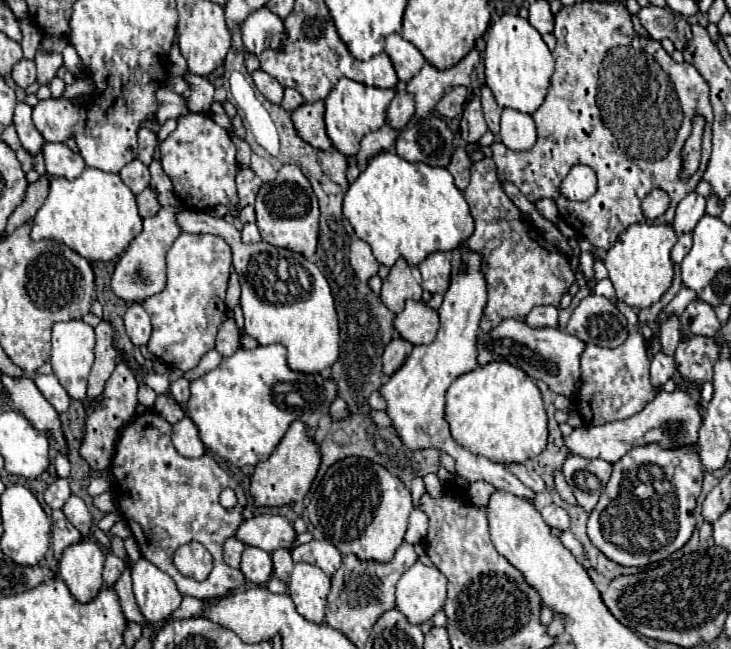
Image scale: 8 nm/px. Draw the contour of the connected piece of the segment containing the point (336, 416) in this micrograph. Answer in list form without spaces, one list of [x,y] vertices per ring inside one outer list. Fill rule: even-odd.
[[[336,398],[336,400],[330,404],[330,418],[332,418],[332,420],[342,420],[342,418],[346,418],[346,402],[342,402],[342,398]]]

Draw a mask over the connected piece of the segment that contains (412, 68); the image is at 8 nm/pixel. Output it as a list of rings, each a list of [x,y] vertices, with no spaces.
[[[390,34],[386,38],[384,52],[390,56],[400,82],[410,82],[426,64],[422,52],[400,34]]]

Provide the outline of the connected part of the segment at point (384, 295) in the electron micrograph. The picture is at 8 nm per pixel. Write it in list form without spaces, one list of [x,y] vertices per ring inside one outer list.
[[[398,260],[392,268],[388,278],[382,282],[380,300],[386,308],[398,314],[408,298],[420,302],[422,300],[422,278],[416,266],[408,266],[404,260]]]

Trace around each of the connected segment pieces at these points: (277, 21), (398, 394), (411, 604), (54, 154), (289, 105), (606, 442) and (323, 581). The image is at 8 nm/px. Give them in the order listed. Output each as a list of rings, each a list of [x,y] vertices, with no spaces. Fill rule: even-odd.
[[[266,6],[254,10],[242,24],[242,40],[248,52],[252,54],[260,54],[266,48],[276,48],[282,50],[284,40],[288,38],[286,28],[284,28],[284,20],[274,14],[272,10],[268,10]]]
[[[466,246],[460,248],[462,254],[462,270],[452,274],[450,286],[444,292],[442,306],[438,308],[440,316],[440,328],[436,338],[430,344],[420,344],[412,348],[412,354],[402,364],[402,368],[388,378],[388,382],[382,386],[382,396],[388,402],[386,414],[392,418],[392,426],[396,428],[396,434],[402,438],[402,442],[410,450],[420,448],[436,448],[448,452],[456,462],[456,478],[462,478],[466,482],[484,480],[492,484],[494,488],[502,488],[506,492],[512,492],[516,496],[522,496],[526,500],[534,500],[536,492],[522,484],[512,472],[508,472],[502,464],[490,462],[484,456],[472,454],[464,446],[460,446],[452,434],[450,426],[444,418],[446,412],[446,390],[448,386],[460,376],[478,366],[476,362],[476,336],[478,336],[478,322],[482,318],[482,310],[488,300],[488,286],[484,278],[484,256],[476,250],[470,250]]]
[[[416,562],[396,586],[396,608],[414,624],[422,624],[442,610],[446,600],[446,576],[434,568]]]
[[[46,144],[44,146],[44,162],[46,172],[52,178],[68,178],[74,180],[86,168],[80,154],[74,154],[66,144]]]
[[[284,88],[284,100],[282,100],[282,108],[284,110],[296,110],[300,104],[304,102],[304,98],[298,94],[298,90],[294,90],[294,88]]]
[[[676,386],[674,392],[658,392],[654,400],[638,414],[628,418],[626,422],[610,422],[602,426],[582,426],[574,430],[570,436],[564,438],[564,444],[570,454],[582,456],[582,458],[600,458],[606,462],[616,462],[626,454],[626,450],[646,444],[646,442],[658,442],[662,446],[682,446],[682,444],[694,444],[698,442],[698,430],[702,424],[702,416],[698,410],[696,400],[690,396],[690,392],[684,386]]]
[[[298,562],[290,574],[288,594],[296,604],[298,614],[306,620],[322,624],[326,612],[326,596],[330,590],[330,576],[318,566]]]

